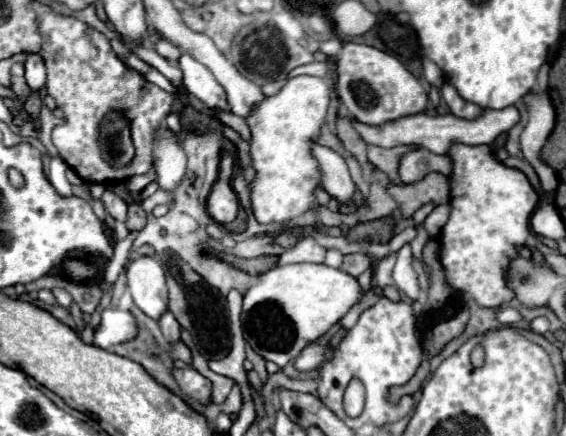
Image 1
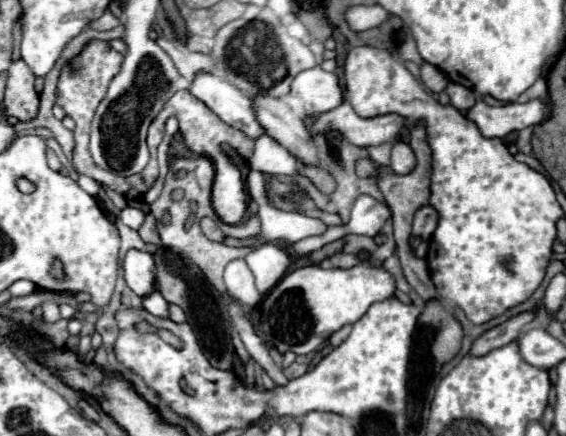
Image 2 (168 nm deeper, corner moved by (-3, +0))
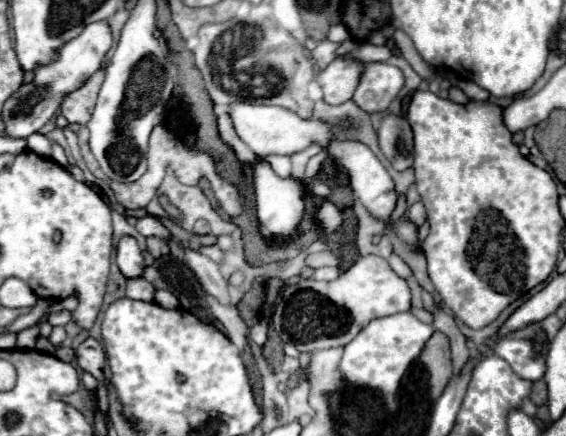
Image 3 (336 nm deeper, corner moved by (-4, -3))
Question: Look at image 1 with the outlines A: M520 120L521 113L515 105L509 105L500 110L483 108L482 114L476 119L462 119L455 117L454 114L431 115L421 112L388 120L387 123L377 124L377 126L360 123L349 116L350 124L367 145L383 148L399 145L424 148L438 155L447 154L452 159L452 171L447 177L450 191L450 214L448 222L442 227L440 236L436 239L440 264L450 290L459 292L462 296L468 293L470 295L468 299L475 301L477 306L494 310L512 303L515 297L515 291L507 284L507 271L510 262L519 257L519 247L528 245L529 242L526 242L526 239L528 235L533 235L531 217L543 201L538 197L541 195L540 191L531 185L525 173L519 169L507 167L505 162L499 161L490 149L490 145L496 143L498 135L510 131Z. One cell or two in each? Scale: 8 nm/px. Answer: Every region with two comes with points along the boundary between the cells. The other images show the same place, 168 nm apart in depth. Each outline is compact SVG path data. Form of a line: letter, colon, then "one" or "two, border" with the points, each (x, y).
A: two, border (489, 146), (485, 143), (466, 144), (454, 142), (447, 149), (447, 153)

